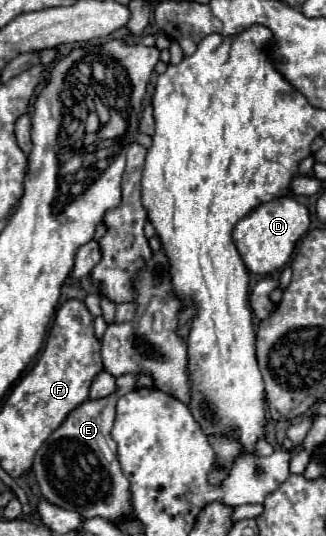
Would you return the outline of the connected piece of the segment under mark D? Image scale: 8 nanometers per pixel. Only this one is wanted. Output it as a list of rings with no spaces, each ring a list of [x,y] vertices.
[[[284,196],[258,206],[252,214],[242,218],[234,228],[234,244],[250,272],[268,276],[280,270],[290,260],[296,240],[300,240],[308,232],[308,228],[310,228],[310,216],[306,206],[290,196]]]

